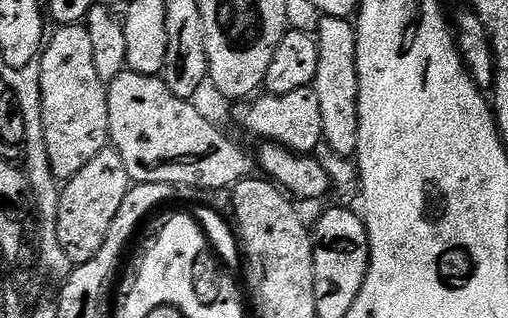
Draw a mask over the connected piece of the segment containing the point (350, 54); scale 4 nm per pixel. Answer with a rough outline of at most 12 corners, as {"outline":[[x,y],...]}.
{"outline":[[322,16],[311,84],[323,141],[358,145],[356,26]]}

